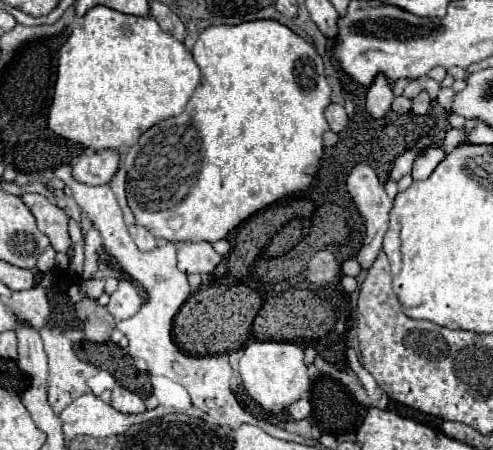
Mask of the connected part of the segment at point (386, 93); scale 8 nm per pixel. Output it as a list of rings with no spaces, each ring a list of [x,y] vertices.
[[[378,75],[372,83],[372,87],[368,89],[366,95],[366,111],[374,117],[380,119],[390,111],[390,105],[394,101],[394,93],[392,87],[388,83],[388,79],[384,75]]]

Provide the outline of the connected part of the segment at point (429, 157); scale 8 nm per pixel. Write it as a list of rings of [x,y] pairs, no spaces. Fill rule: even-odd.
[[[430,147],[426,149],[426,153],[422,153],[416,161],[414,161],[414,169],[412,169],[412,177],[414,179],[428,179],[432,175],[432,171],[438,167],[438,163],[446,157],[444,147]]]

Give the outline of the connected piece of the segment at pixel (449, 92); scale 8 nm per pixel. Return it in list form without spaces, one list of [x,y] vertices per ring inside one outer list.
[[[451,88],[440,89],[437,96],[437,101],[440,106],[445,109],[446,112],[451,112],[451,104],[454,96],[455,92]]]

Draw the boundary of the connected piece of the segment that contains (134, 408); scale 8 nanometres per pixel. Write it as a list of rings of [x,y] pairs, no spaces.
[[[124,387],[112,389],[112,407],[122,411],[122,413],[142,413],[142,411],[146,411],[144,401],[136,393],[132,393]]]

